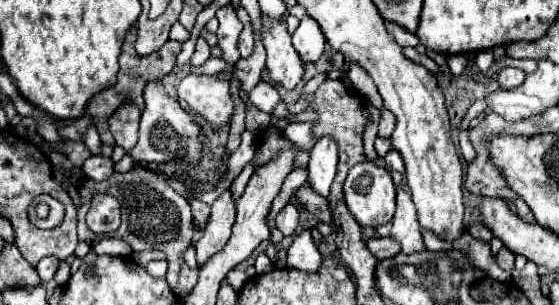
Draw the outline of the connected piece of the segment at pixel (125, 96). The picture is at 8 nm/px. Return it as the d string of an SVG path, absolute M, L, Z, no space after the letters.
M134 23L134 25L130 27L126 39L124 39L124 45L122 45L120 71L118 71L118 81L116 81L116 85L108 87L108 89L104 89L104 91L100 91L100 93L96 93L96 95L90 99L90 103L86 105L86 109L84 109L84 115L88 115L90 119L94 119L96 127L98 127L98 133L100 133L100 139L102 139L104 145L116 145L116 141L114 141L114 137L112 137L112 133L110 133L110 127L108 127L108 119L114 115L114 111L116 111L118 107L122 107L124 103L136 103L136 105L142 109L142 107L144 107L144 97L142 97L142 95L144 95L144 87L148 85L148 81L160 81L164 75L168 75L168 73L174 69L174 65L176 65L178 53L182 51L182 43L180 43L180 41L168 41L168 43L164 43L158 51L154 51L154 53L150 53L150 55L146 55L146 57L140 57L140 55L136 53L136 49L134 49L136 33L138 33L138 25Z

